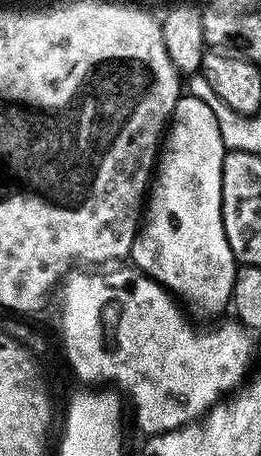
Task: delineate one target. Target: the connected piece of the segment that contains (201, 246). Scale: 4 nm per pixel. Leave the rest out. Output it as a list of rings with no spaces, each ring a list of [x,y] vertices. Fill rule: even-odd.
[[[190,95],[180,96],[179,102],[173,107],[171,120],[161,142],[157,168],[145,198],[145,216],[131,248],[130,260],[134,268],[163,286],[196,318],[218,318],[218,313],[228,308],[237,268],[235,256],[229,247],[229,239],[225,239],[223,226],[224,156],[221,130],[217,128],[217,118],[213,116],[213,110],[206,103],[201,103],[201,99]]]

